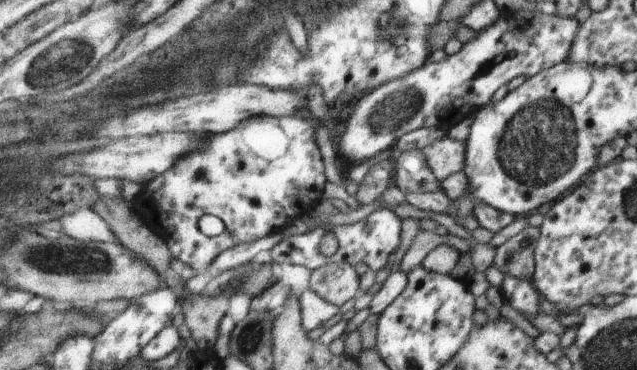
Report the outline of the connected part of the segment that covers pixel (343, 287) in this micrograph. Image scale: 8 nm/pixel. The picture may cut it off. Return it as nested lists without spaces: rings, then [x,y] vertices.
[[[329,262],[311,271],[311,288],[318,296],[339,307],[359,294],[359,276],[347,262]]]

